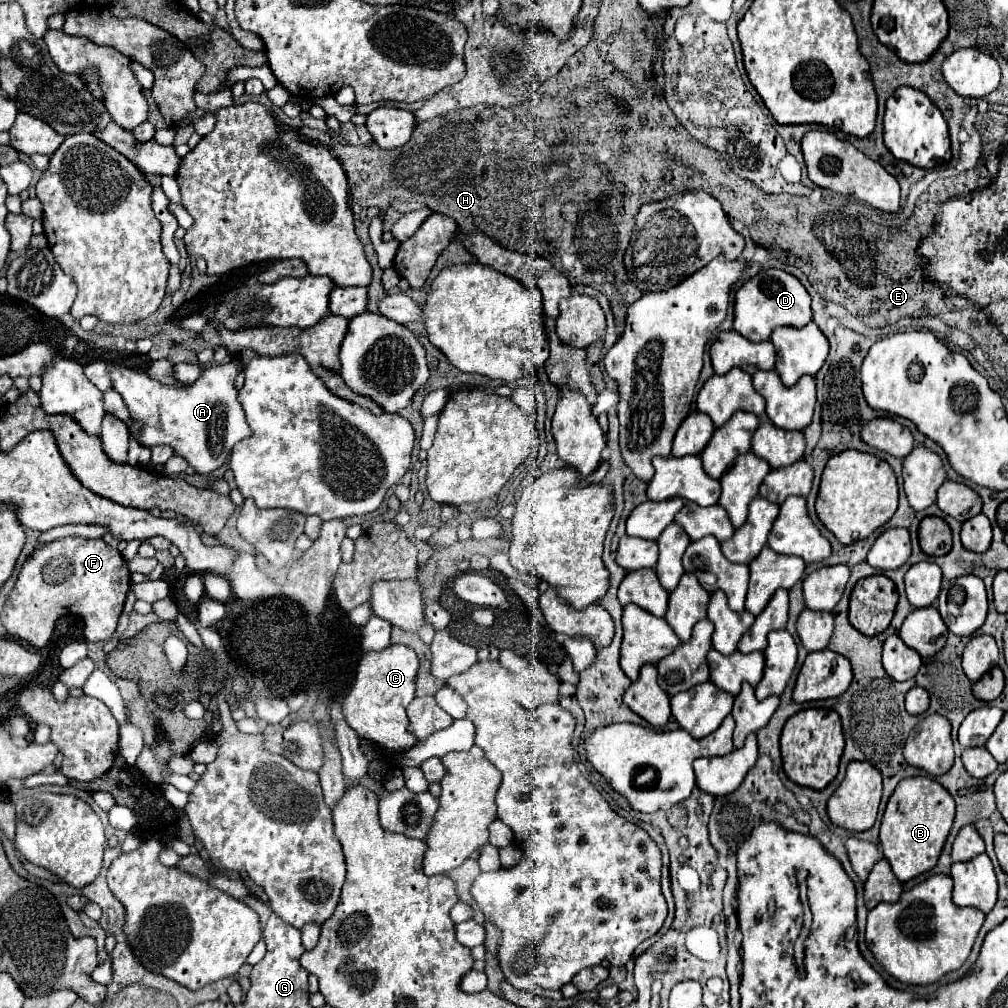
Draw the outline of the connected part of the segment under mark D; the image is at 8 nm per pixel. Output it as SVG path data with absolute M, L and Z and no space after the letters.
M762 269L758 275L744 279L736 289L734 329L748 341L766 341L772 329L780 325L802 327L806 321L812 321L810 295L794 275L782 269Z

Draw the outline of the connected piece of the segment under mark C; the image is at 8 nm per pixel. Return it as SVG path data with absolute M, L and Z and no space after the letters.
M390 645L384 651L364 653L358 663L350 693L344 699L344 715L348 725L360 737L376 741L388 753L414 747L418 741L414 735L408 735L410 721L406 717L406 707L414 699L416 673L418 657L404 645Z

